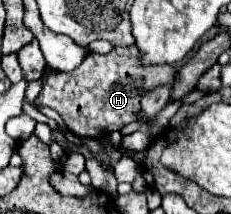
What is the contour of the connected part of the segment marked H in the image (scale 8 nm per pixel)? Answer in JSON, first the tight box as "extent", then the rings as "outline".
{"extent":[35,46,177,138],"outline":[[[135,46],[113,48],[109,54],[89,52],[73,72],[47,72],[42,76],[43,86],[35,105],[51,106],[57,110],[75,136],[97,138],[101,134],[121,130],[125,124],[137,122],[143,94],[159,86],[171,88],[175,78],[177,70],[173,66],[141,66]]]}

